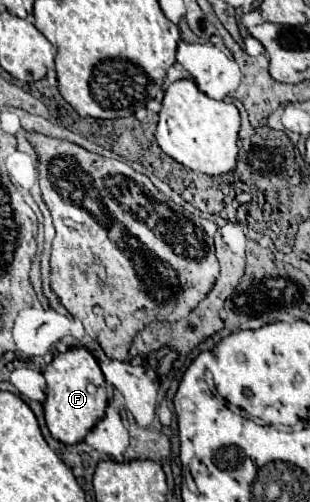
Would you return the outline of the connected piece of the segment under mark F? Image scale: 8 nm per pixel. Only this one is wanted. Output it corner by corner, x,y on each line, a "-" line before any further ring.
71,347
65,353
57,353
53,361
45,367
43,377
47,379
47,399
43,403
45,421
53,439
73,445
85,439
87,431
105,415
109,389
105,377
85,347

